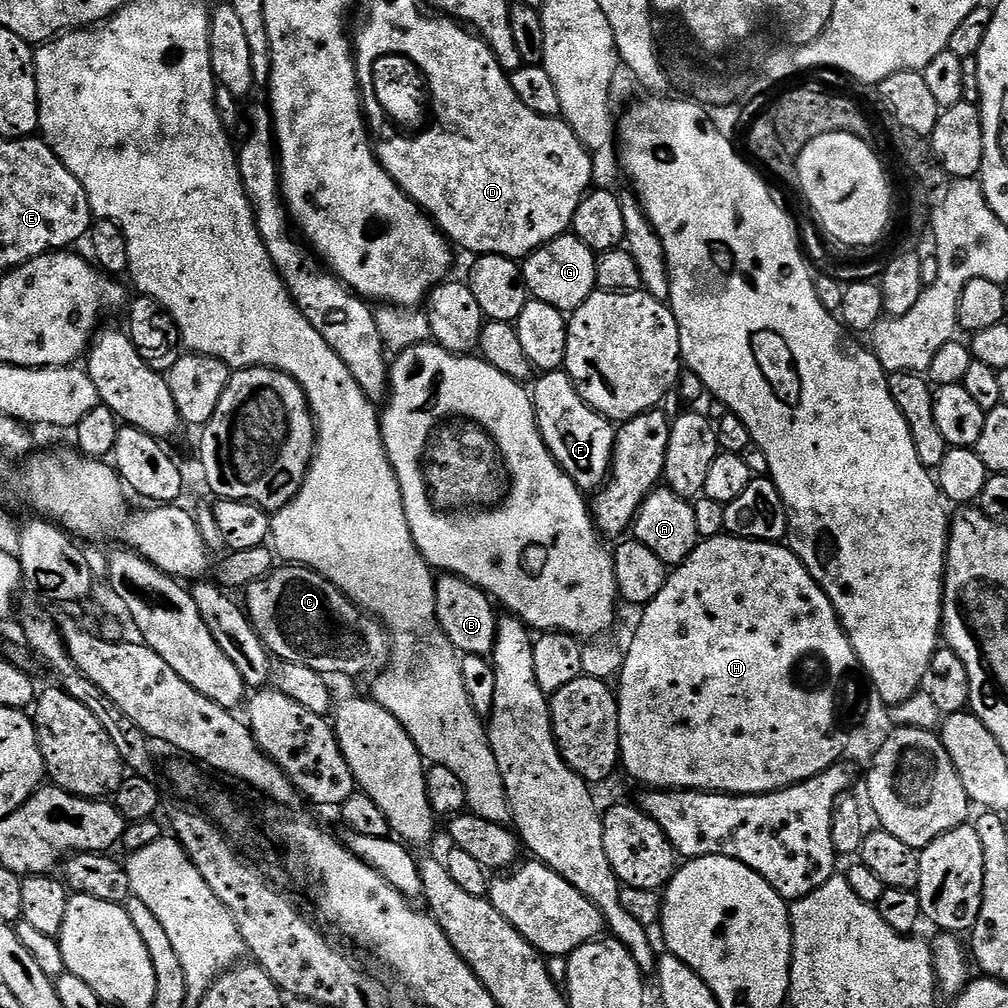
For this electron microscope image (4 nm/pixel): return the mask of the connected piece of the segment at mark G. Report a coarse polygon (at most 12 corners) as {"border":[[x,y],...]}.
{"border":[[574,234],[523,261],[535,299],[565,314],[597,291],[597,253]]}

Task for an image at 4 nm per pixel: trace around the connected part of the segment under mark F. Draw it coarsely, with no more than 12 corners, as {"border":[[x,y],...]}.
{"border":[[567,372],[531,385],[538,430],[581,492],[612,471],[613,421]]}

